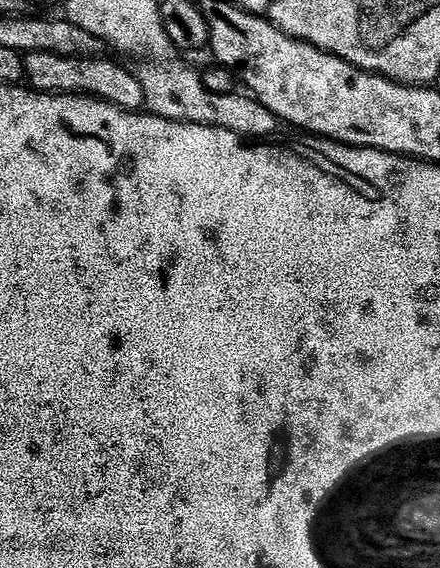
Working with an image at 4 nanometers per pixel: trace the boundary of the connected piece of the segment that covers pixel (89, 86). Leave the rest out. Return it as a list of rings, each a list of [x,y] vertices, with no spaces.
[[[31,51],[20,59],[21,74],[26,74],[25,82],[31,91],[57,93],[59,95],[89,95],[92,99],[100,99],[114,107],[127,111],[138,111],[143,106],[142,84],[134,79],[122,67],[108,63],[103,57],[60,57],[52,53]]]

